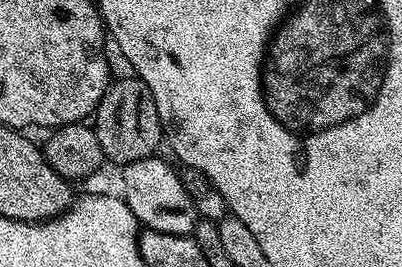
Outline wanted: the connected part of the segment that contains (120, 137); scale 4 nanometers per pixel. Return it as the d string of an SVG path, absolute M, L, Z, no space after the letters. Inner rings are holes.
M134 75L123 77L120 81L119 78L112 80L107 86L93 114L93 128L104 158L122 166L137 163L137 159L156 156L160 152L159 144L162 146L165 141L153 91L149 91L141 78Z

